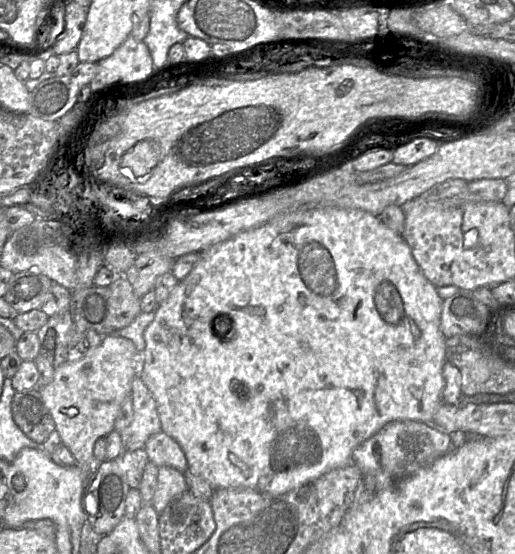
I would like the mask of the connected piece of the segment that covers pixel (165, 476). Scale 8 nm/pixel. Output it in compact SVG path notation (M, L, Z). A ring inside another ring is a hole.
M158 467L157 486L152 499L152 506L158 514L177 496L188 491L184 474L172 467Z

